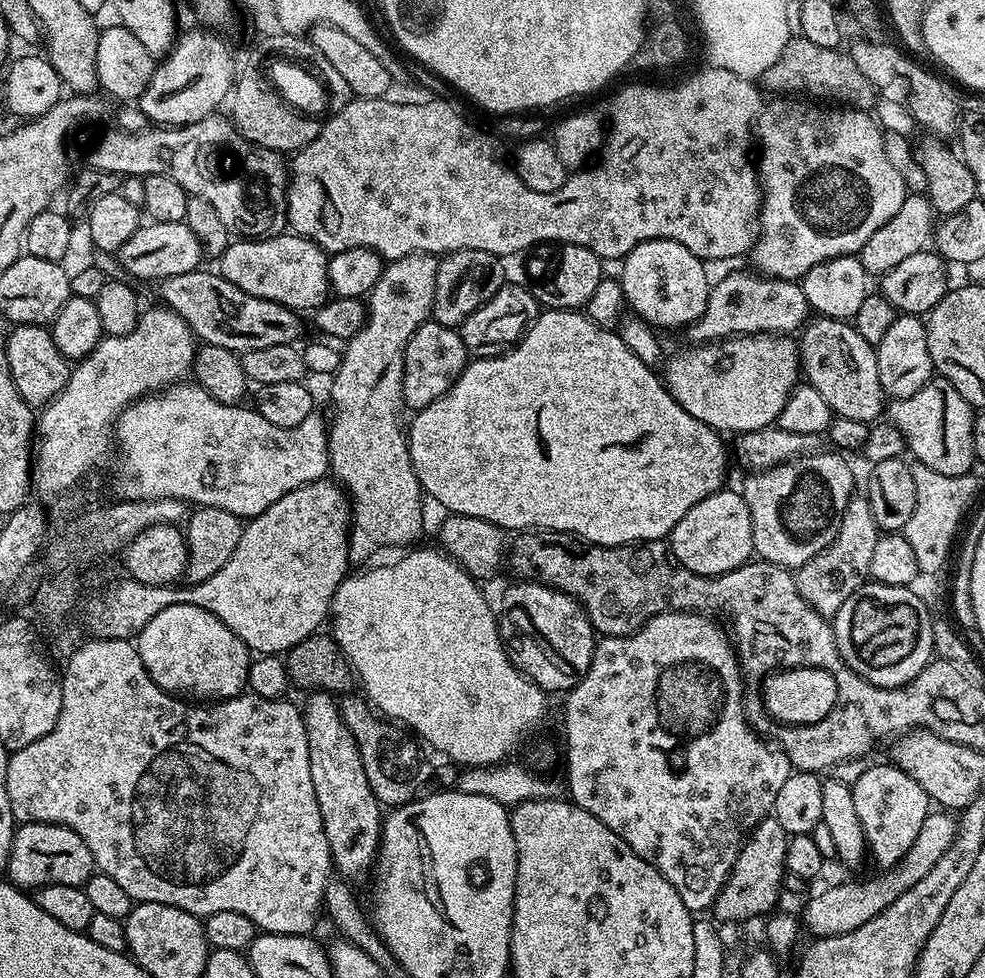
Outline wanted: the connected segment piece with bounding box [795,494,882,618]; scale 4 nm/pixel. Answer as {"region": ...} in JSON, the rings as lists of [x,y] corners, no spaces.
{"region":[[[853,495],[844,512],[836,540],[830,542],[822,554],[810,558],[810,562],[803,564],[795,573],[796,585],[802,598],[818,615],[825,618],[835,616],[842,602],[846,602],[846,598],[850,598],[850,594],[857,592],[869,579],[870,558],[874,555],[874,546],[878,546],[881,534],[867,495]]]}

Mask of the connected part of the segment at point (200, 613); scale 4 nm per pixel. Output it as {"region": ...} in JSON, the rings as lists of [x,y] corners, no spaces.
{"region":[[[193,604],[159,611],[142,626],[134,643],[150,678],[171,696],[189,702],[215,702],[239,696],[248,687],[250,649],[230,626]]]}

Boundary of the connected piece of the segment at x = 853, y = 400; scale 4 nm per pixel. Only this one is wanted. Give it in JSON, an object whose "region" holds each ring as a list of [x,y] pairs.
{"region":[[[826,316],[809,319],[799,333],[798,347],[807,383],[822,394],[826,406],[830,406],[836,416],[855,418],[857,422],[869,425],[881,419],[886,408],[886,395],[882,382],[878,382],[876,349],[858,334],[855,323]]]}

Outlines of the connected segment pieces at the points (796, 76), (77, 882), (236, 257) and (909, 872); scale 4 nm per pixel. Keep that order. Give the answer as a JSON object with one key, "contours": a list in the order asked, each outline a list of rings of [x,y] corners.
{"contours":[[[[794,36],[788,40],[786,46],[783,47],[778,62],[770,66],[769,70],[763,72],[760,82],[763,89],[772,91],[772,94],[797,94],[800,96],[807,96],[806,94],[808,94],[810,96],[807,97],[818,100],[828,98],[830,100],[827,101],[853,107],[859,111],[871,109],[876,101],[875,89],[858,66],[855,66],[851,53],[840,48],[817,46],[814,42],[810,42],[809,39],[801,36]]],[[[20,824],[10,846],[6,876],[21,890],[42,886],[82,886],[94,874],[90,849],[86,842],[61,824]]],[[[295,234],[267,236],[264,240],[236,238],[218,258],[218,272],[227,282],[238,286],[246,294],[268,299],[293,310],[315,310],[329,299],[329,253],[313,240]]],[[[948,810],[929,811],[926,822],[922,822],[922,830],[918,834],[918,838],[914,838],[914,846],[910,846],[910,850],[906,850],[906,854],[891,870],[880,874],[884,876],[878,877],[877,880],[864,880],[861,884],[836,884],[833,888],[828,888],[825,892],[818,893],[804,908],[804,920],[802,916],[803,927],[807,931],[809,928],[813,932],[811,935],[816,938],[837,936],[838,934],[846,934],[850,930],[858,930],[858,926],[862,926],[866,922],[870,922],[870,918],[882,914],[882,910],[886,910],[886,906],[890,906],[890,902],[894,902],[894,898],[906,894],[906,890],[910,890],[910,886],[914,886],[914,882],[922,882],[922,878],[926,878],[926,874],[930,874],[930,870],[934,870],[934,865],[937,864],[938,860],[943,856],[949,855],[952,843],[957,839],[957,817]]]]}

